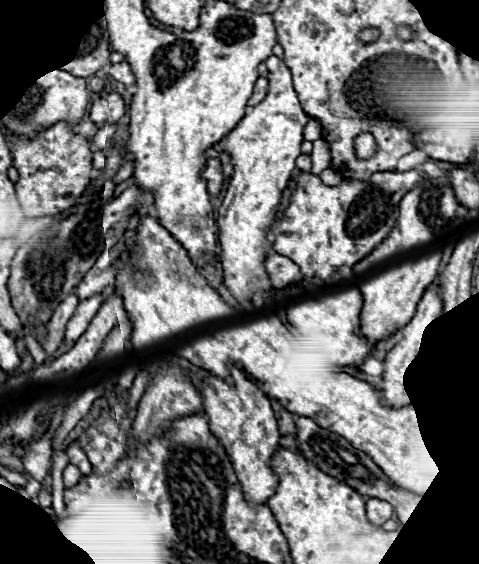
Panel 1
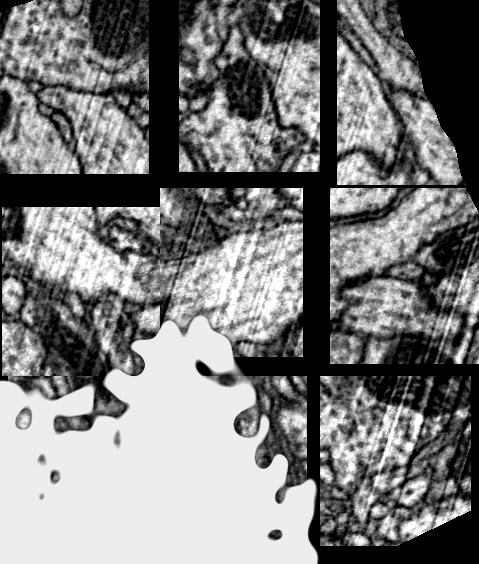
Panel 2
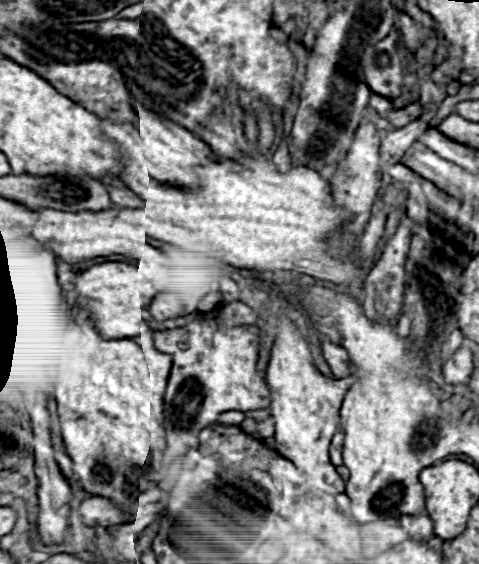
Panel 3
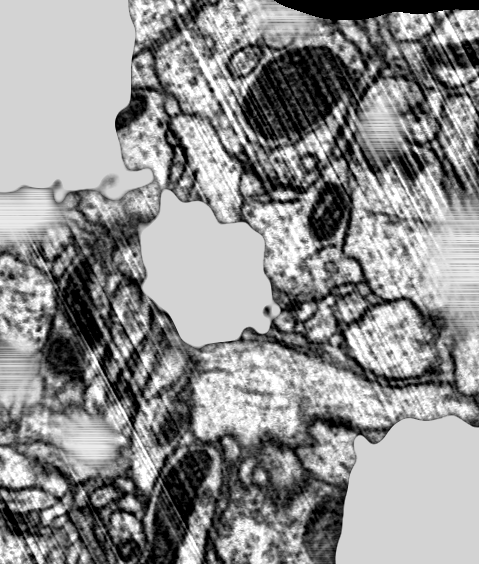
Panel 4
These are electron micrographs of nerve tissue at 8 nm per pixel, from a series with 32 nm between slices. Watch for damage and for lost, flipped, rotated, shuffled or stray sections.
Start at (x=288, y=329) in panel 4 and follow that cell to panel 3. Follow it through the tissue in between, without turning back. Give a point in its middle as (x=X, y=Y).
(x=230, y=291)

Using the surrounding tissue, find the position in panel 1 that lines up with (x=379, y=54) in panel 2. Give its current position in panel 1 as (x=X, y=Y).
(x=457, y=264)

